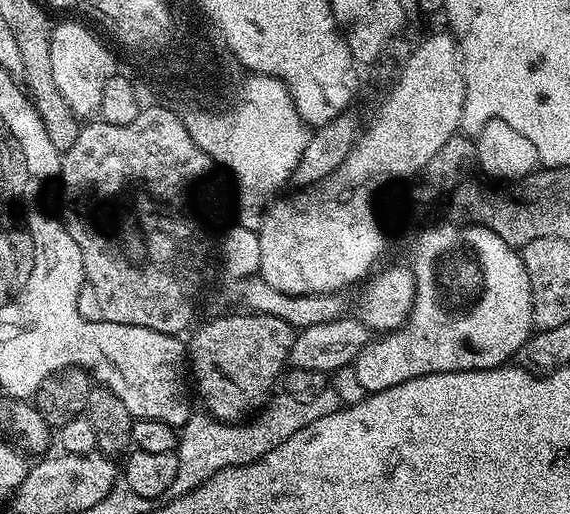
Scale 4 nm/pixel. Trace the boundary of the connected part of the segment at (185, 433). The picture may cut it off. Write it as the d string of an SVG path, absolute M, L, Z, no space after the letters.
M326 388L323 392L308 396L277 393L264 403L266 406L262 408L261 415L254 422L249 420L244 424L234 424L221 422L205 412L190 413L189 419L179 430L181 463L179 472L175 476L172 493L180 496L191 492L196 486L202 486L211 476L226 470L228 466L249 466L253 462L258 462L263 455L271 452L271 448L283 444L287 436L295 436L299 428L307 428L307 424L321 419L322 416L331 416L331 412L341 409L343 405L332 388Z

